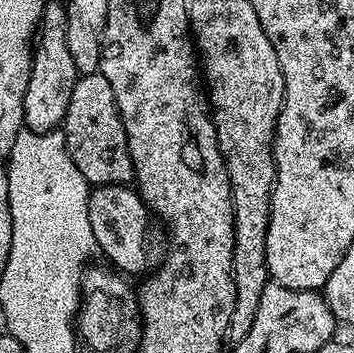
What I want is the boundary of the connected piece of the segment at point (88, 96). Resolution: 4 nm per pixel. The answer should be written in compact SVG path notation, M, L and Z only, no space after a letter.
M101 71L79 75L60 130L66 136L66 149L72 162L76 162L76 170L84 174L87 184L126 186L134 180L134 162L130 157L124 122L116 106L116 94Z

